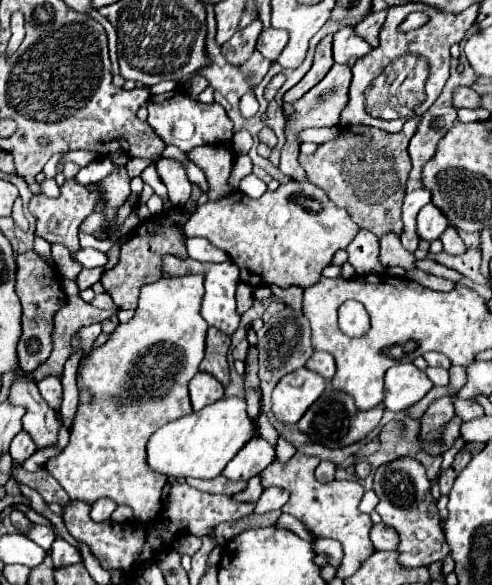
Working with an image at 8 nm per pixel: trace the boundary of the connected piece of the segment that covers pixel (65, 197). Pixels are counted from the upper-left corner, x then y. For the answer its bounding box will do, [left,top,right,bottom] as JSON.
[29,179,97,253]

